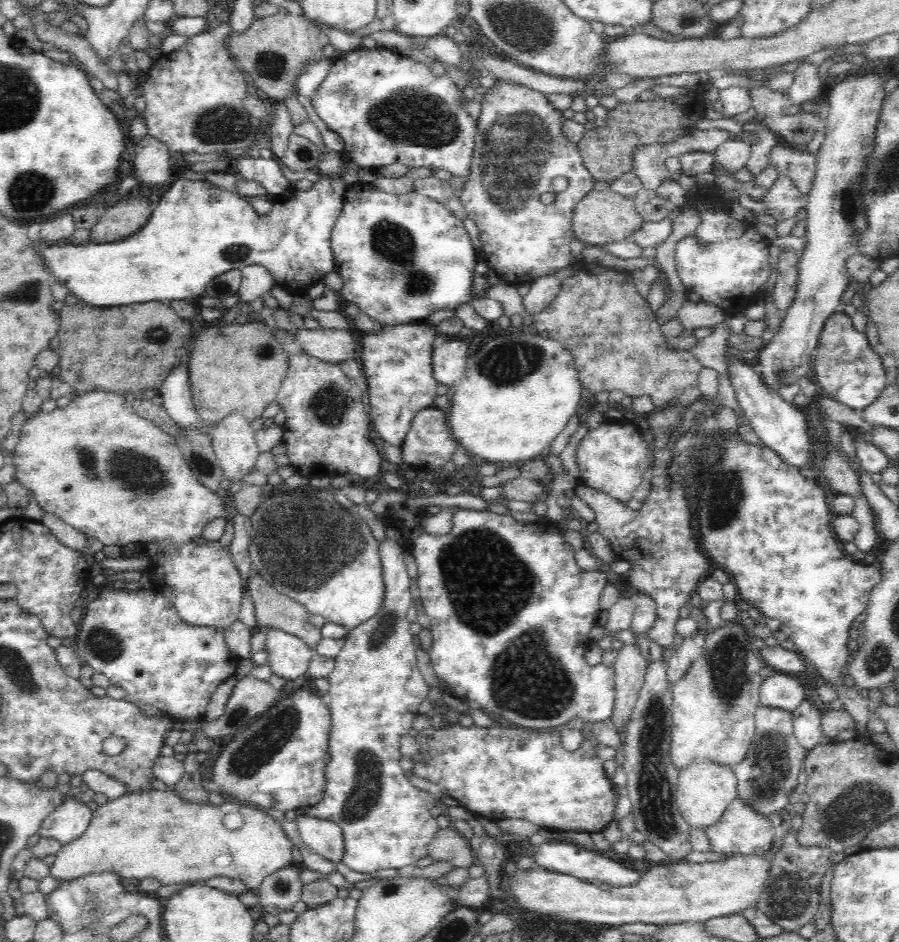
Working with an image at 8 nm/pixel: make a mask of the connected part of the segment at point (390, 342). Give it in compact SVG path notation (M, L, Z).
M427 317L417 322L383 326L380 331L358 332L357 357L362 364L366 382L370 411L378 436L388 444L402 446L410 430L414 416L423 409L433 407L438 383L432 369L433 343L440 336L438 326L430 324Z

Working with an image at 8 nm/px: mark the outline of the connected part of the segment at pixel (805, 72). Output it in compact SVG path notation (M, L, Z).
M805 58L798 61L796 70L791 72L792 84L787 90L789 104L802 104L808 100L816 101L823 79L817 71L817 65Z

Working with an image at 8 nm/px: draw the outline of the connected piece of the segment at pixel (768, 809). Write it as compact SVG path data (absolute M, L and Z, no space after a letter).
M760 707L756 709L754 736L744 760L739 762L733 773L737 780L737 798L750 805L769 822L774 814L788 815L789 796L795 790L801 790L798 775L803 771L806 755L809 753L797 741L793 731L793 713L780 708Z

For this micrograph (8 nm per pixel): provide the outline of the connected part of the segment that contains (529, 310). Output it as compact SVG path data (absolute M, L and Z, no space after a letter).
M552 275L533 280L527 294L522 297L524 312L529 316L534 316L546 310L551 301L556 298L556 294L560 290L560 282L560 279L552 277Z

